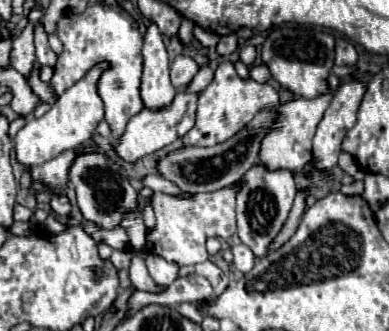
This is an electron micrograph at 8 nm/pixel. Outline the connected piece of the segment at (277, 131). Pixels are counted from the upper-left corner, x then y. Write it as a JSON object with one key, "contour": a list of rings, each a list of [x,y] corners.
{"contour":[[[331,73],[327,79],[330,90],[320,94],[318,98],[294,98],[288,100],[284,104],[280,104],[276,108],[278,118],[274,122],[274,126],[270,128],[270,132],[266,132],[266,136],[262,138],[262,146],[260,146],[260,154],[258,154],[258,162],[260,166],[264,166],[266,170],[290,170],[294,172],[302,172],[306,164],[310,164],[312,158],[312,138],[316,134],[318,122],[322,120],[326,108],[330,106],[332,100],[332,92],[339,86],[340,79]]]}

